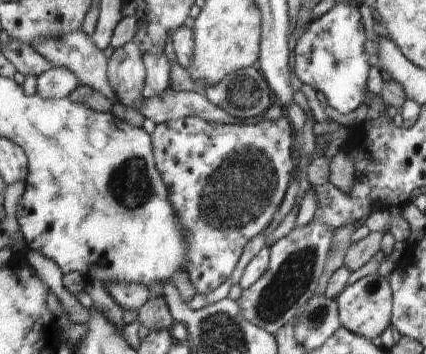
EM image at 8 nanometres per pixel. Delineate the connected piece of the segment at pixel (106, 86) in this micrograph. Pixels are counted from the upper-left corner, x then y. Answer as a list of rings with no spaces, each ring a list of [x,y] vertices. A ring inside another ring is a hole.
[[[77,30],[67,34],[65,38],[49,38],[49,40],[39,40],[35,44],[36,49],[53,64],[55,67],[71,68],[79,78],[83,85],[87,84],[95,92],[101,92],[108,99],[116,101],[116,92],[112,87],[112,82],[109,76],[109,59],[107,54],[95,44],[93,35],[87,34],[85,30]]]

